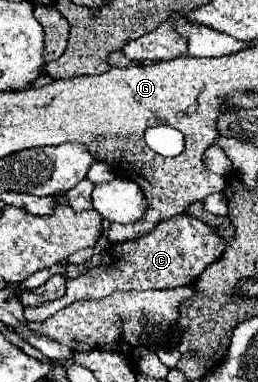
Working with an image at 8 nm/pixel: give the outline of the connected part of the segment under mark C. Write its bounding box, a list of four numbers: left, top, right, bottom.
[24,214,226,322]

